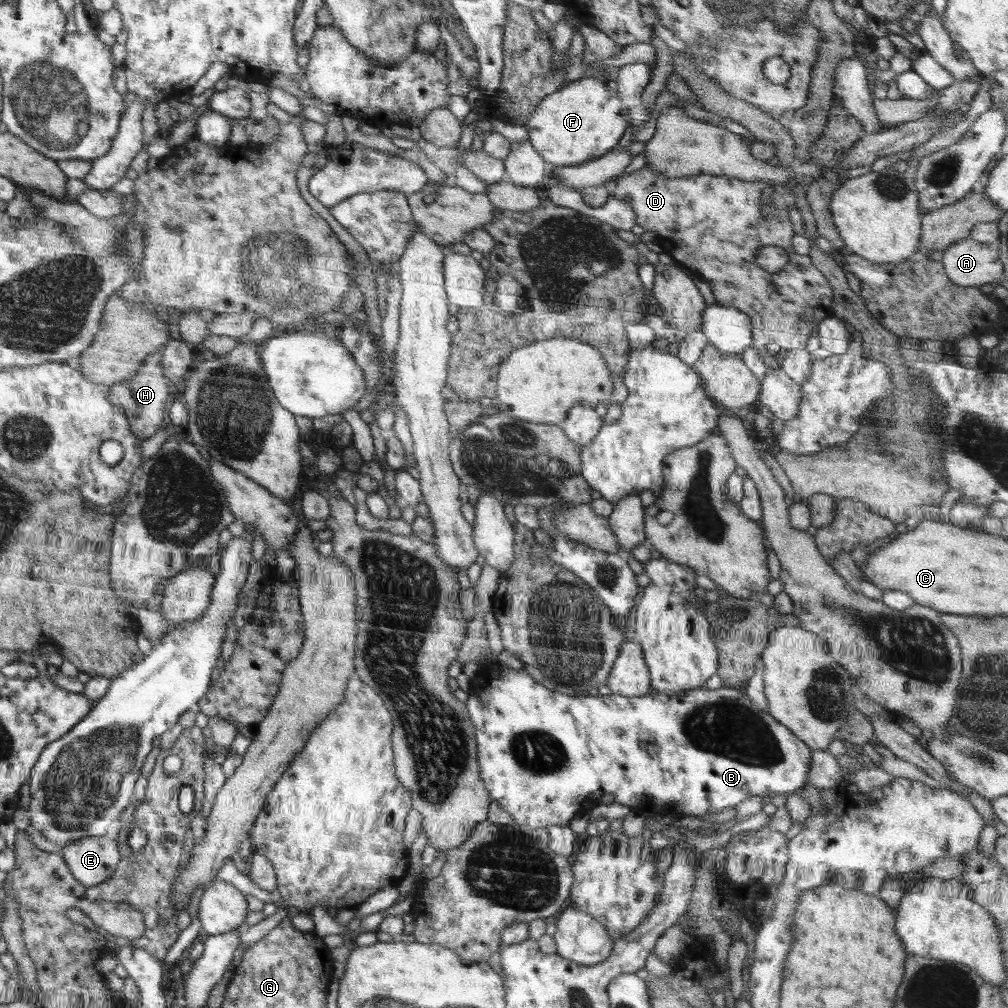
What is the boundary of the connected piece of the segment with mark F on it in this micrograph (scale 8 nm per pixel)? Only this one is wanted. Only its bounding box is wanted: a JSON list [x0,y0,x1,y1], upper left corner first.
[525,79,629,166]

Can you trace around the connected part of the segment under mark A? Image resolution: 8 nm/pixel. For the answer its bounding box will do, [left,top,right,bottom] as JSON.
[941,237,1003,288]

